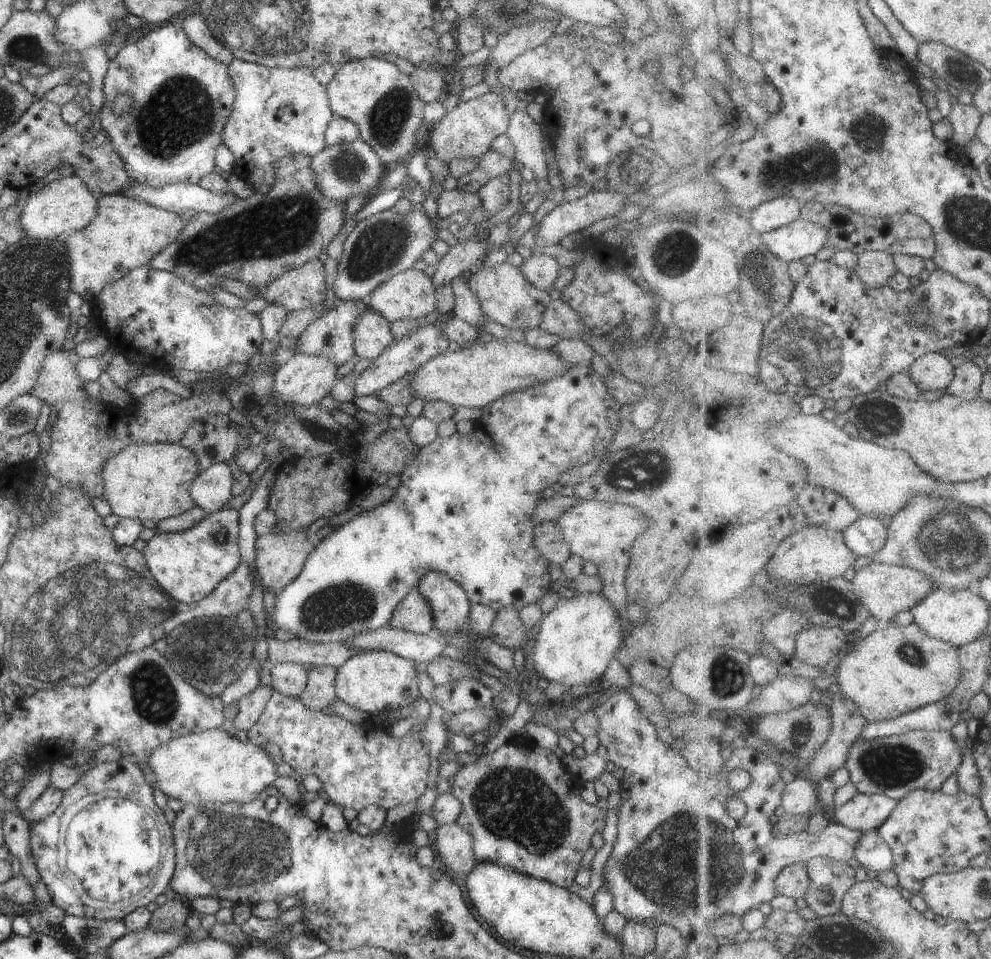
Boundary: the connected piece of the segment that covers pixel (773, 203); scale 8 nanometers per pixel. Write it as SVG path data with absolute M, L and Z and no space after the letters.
M777 196L760 204L752 212L750 222L754 230L762 235L795 222L802 216L802 205L803 202L794 196Z

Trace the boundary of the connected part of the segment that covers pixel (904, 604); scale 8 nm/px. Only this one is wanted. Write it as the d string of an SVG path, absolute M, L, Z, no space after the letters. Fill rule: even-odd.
M866 562L868 567L856 572L852 580L853 590L865 608L868 608L868 611L879 622L890 621L900 612L913 610L923 599L939 589L933 579L917 569Z

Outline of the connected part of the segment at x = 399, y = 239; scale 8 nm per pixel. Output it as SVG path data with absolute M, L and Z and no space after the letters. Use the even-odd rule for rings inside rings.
M390 209L375 212L355 224L342 243L341 258L336 262L336 277L333 282L336 301L365 300L382 282L394 274L412 268L411 264L431 248L436 238L434 227L445 225L439 218L438 225L431 223L427 213L412 210L406 214Z

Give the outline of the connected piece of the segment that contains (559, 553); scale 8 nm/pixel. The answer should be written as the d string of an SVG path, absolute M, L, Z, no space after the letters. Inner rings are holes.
M543 521L535 525L533 544L549 564L562 565L571 555L562 539L561 529L553 521Z

